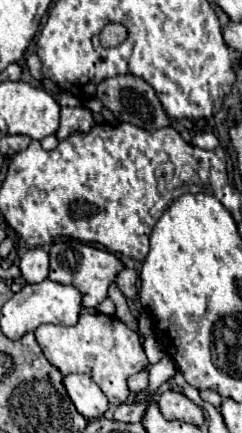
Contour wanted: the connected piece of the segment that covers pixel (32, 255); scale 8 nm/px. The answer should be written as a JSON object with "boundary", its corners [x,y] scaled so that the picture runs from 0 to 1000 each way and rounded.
{"boundary":[[[124,573],[83,596],[83,624],[116,656],[190,647],[198,642],[198,582],[182,573]]]}

